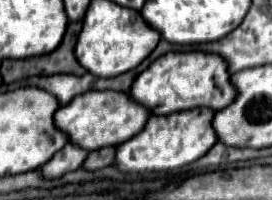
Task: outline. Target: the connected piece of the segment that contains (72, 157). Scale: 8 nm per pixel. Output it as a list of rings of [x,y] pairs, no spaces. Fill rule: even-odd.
[[[65,144],[63,146],[63,150],[59,150],[49,162],[45,162],[39,170],[41,170],[41,176],[43,178],[61,178],[63,174],[67,174],[67,172],[73,172],[73,170],[77,170],[81,164],[83,164],[83,160],[87,158],[87,152],[85,150],[81,150],[81,148],[77,148],[77,146],[73,146],[73,144]]]

